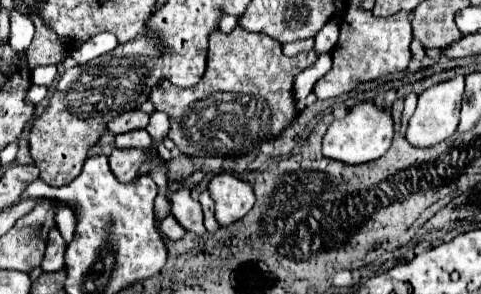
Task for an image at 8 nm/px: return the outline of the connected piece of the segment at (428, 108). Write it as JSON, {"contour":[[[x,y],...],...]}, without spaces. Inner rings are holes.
{"contour":[[[457,75],[451,81],[437,83],[433,87],[425,89],[419,95],[419,103],[417,103],[417,109],[411,117],[411,121],[409,121],[409,129],[407,129],[405,139],[415,147],[431,147],[431,145],[437,145],[437,143],[449,139],[457,131],[463,89],[465,89],[465,77],[461,77],[461,75]]]}

